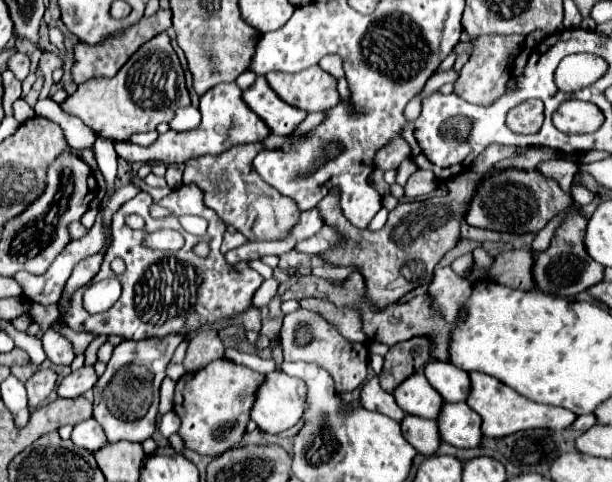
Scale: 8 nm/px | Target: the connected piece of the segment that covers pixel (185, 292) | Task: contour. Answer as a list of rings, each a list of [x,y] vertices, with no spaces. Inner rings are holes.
[[[182,185],[182,187],[174,189],[170,195],[160,199],[160,205],[172,209],[172,213],[174,213],[168,219],[148,217],[152,197],[146,191],[138,193],[130,201],[126,201],[120,207],[120,211],[116,211],[116,215],[112,217],[112,245],[106,251],[100,273],[94,277],[94,279],[112,277],[112,269],[110,269],[112,259],[116,259],[116,257],[124,259],[126,271],[120,275],[114,275],[122,283],[120,299],[116,301],[116,305],[110,311],[100,313],[100,315],[88,315],[84,311],[84,307],[80,307],[80,295],[84,289],[78,289],[68,299],[68,305],[64,311],[66,315],[60,317],[62,323],[74,331],[88,331],[94,335],[102,335],[102,333],[104,335],[122,335],[124,339],[138,341],[138,339],[146,339],[146,337],[164,337],[164,335],[180,333],[180,331],[184,331],[184,333],[198,331],[220,319],[228,319],[228,317],[234,317],[240,311],[244,311],[252,303],[252,295],[264,279],[254,269],[250,269],[250,265],[248,267],[232,267],[226,263],[224,255],[220,253],[220,243],[222,243],[226,225],[216,215],[216,211],[212,211],[204,205],[202,199],[204,197],[200,195],[200,189],[196,185]],[[130,213],[138,213],[146,221],[146,227],[142,231],[134,231],[134,229],[126,227],[124,217]],[[180,215],[204,217],[208,221],[208,231],[202,237],[186,233],[178,223]],[[164,227],[178,229],[184,235],[186,245],[176,253],[144,249],[142,247],[144,235],[150,229],[164,229]],[[200,241],[210,245],[208,257],[198,257],[194,253],[194,245]]]

